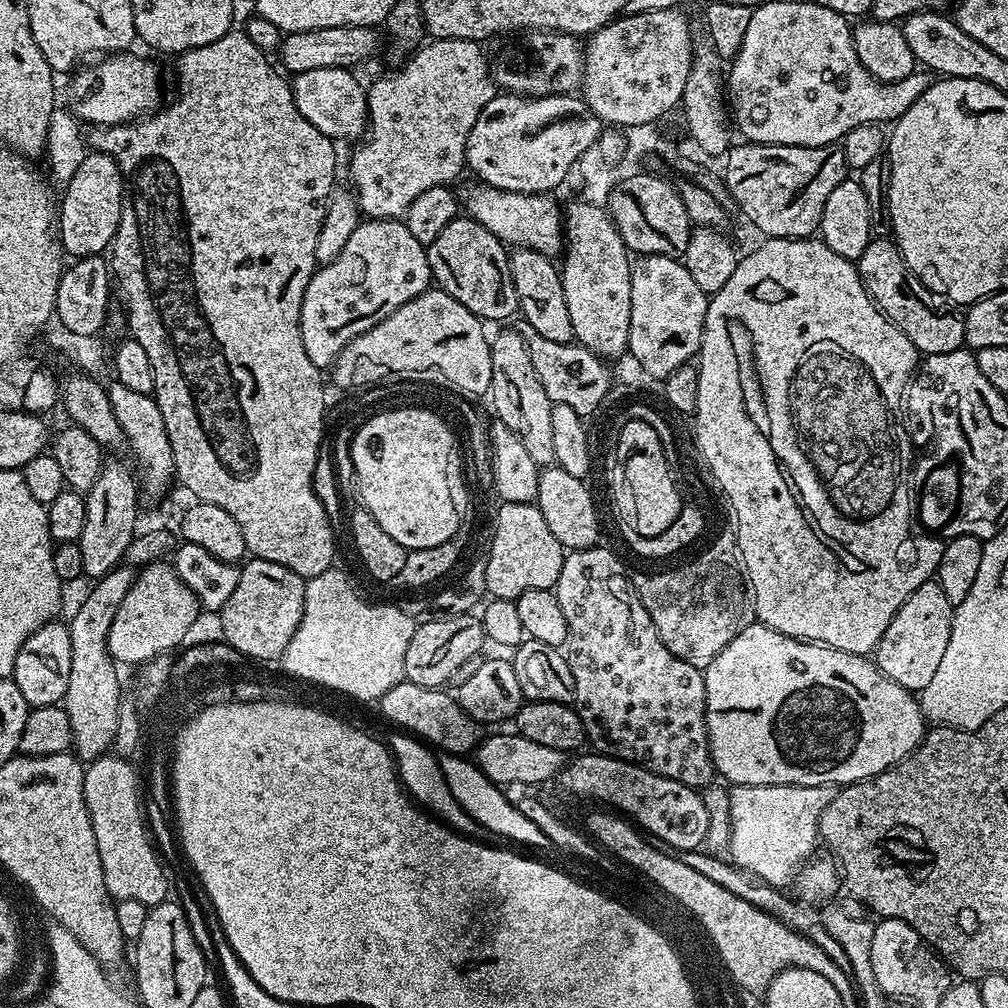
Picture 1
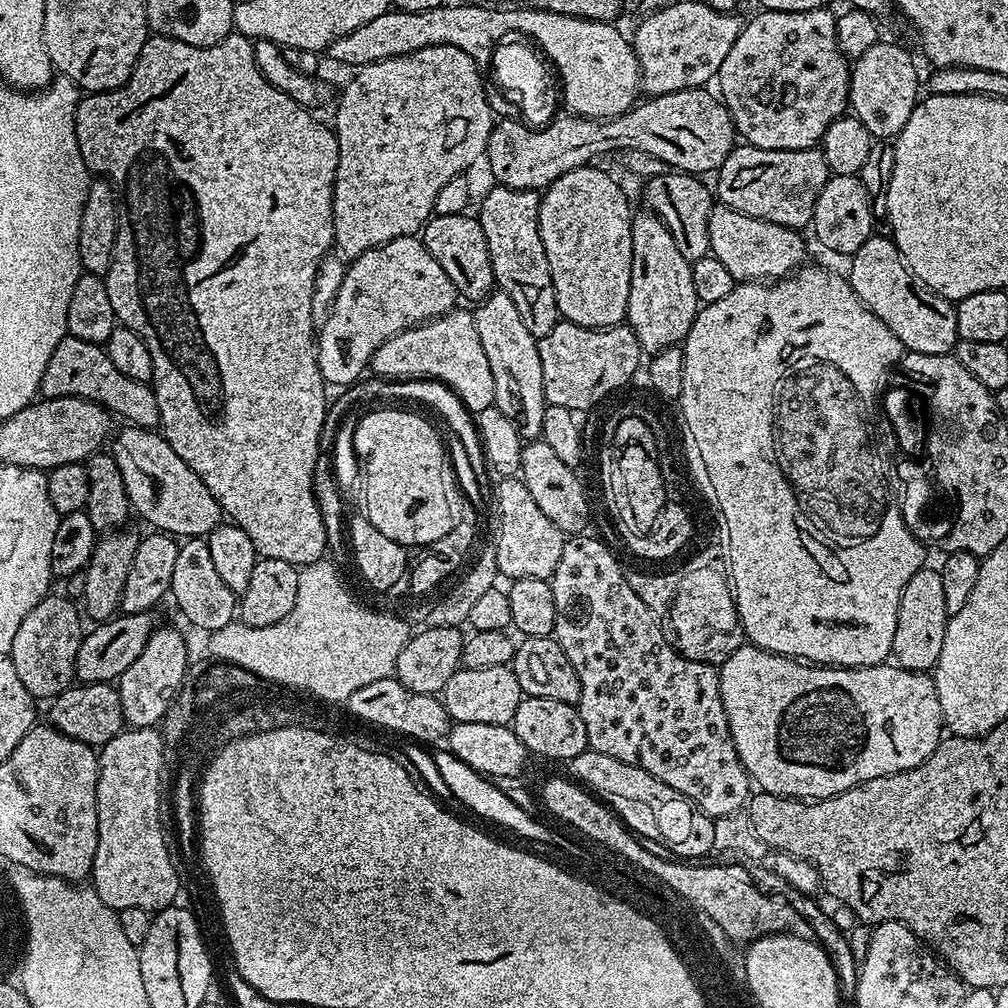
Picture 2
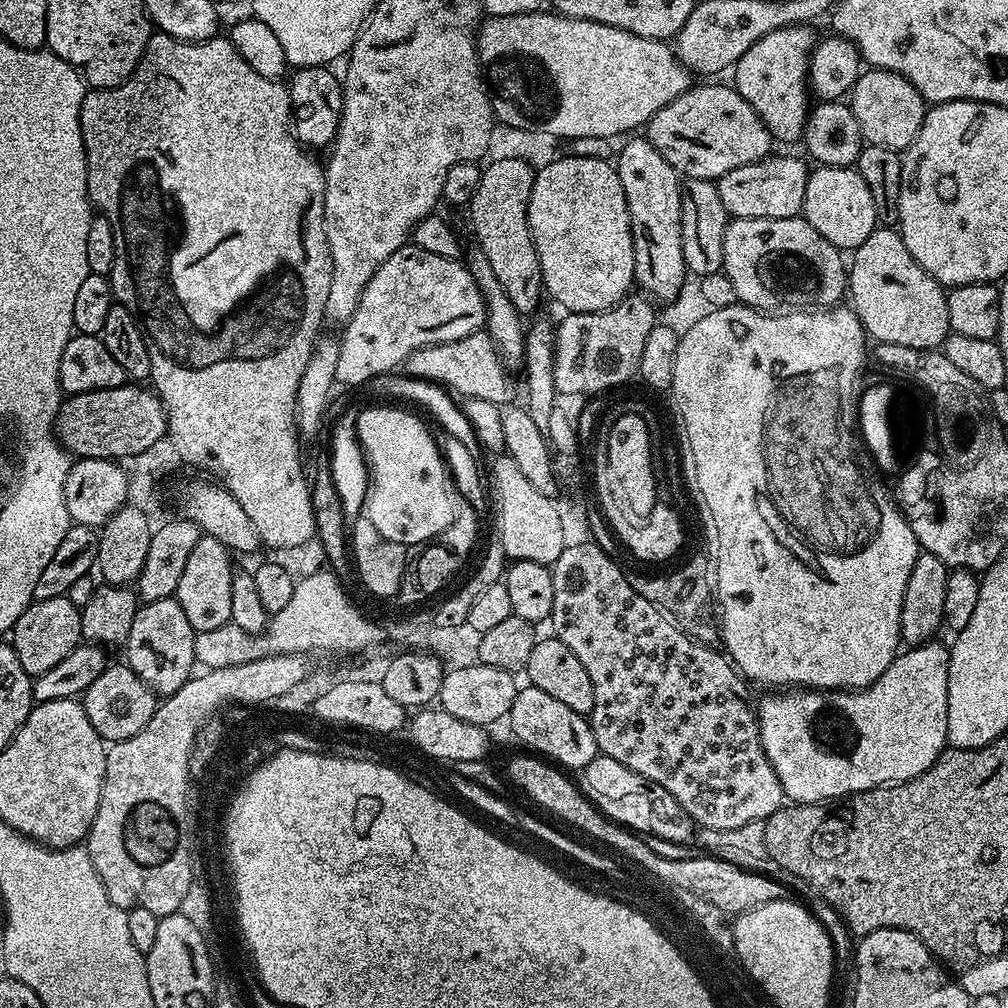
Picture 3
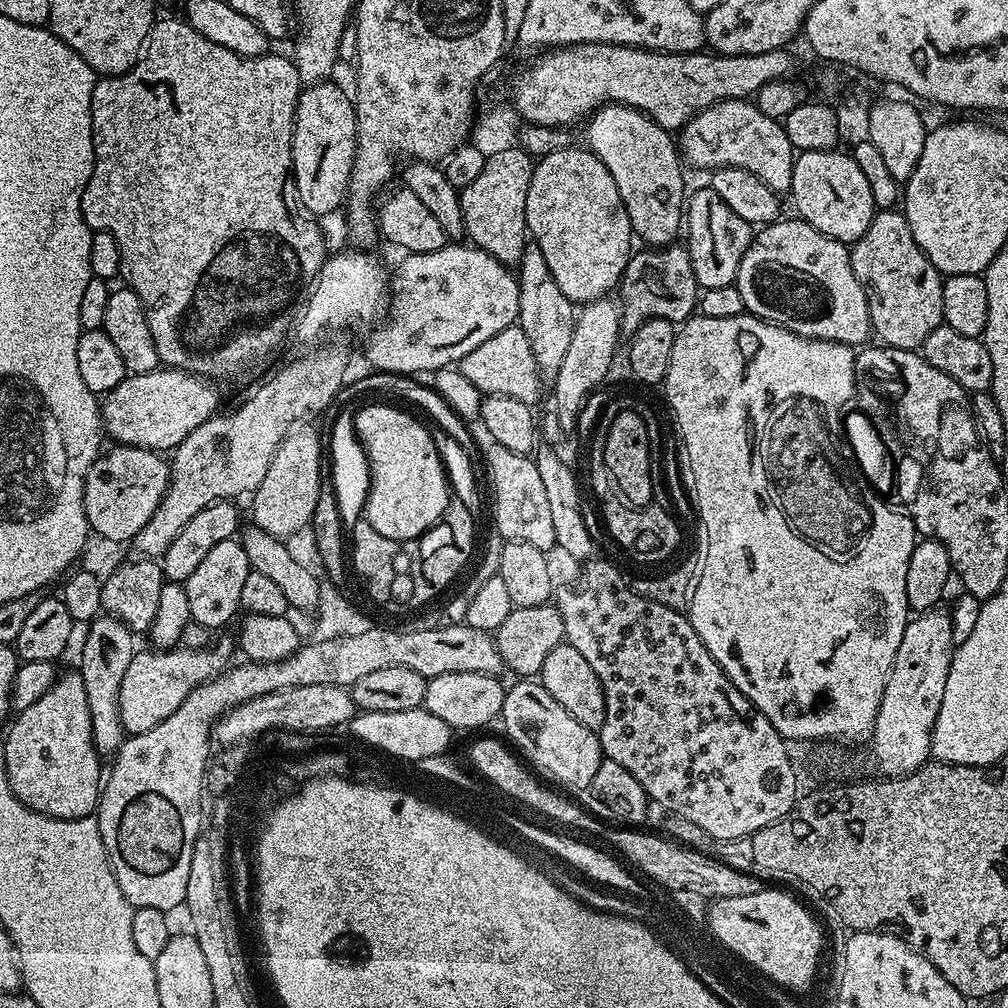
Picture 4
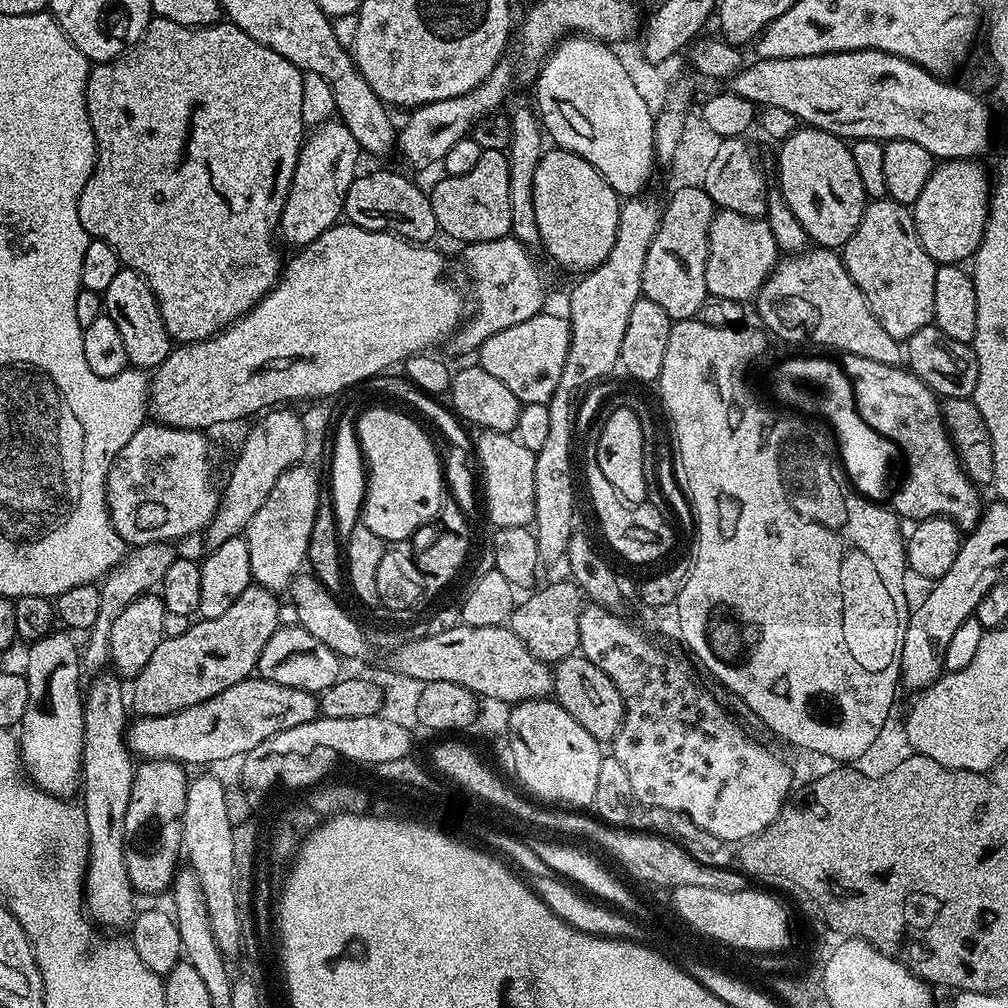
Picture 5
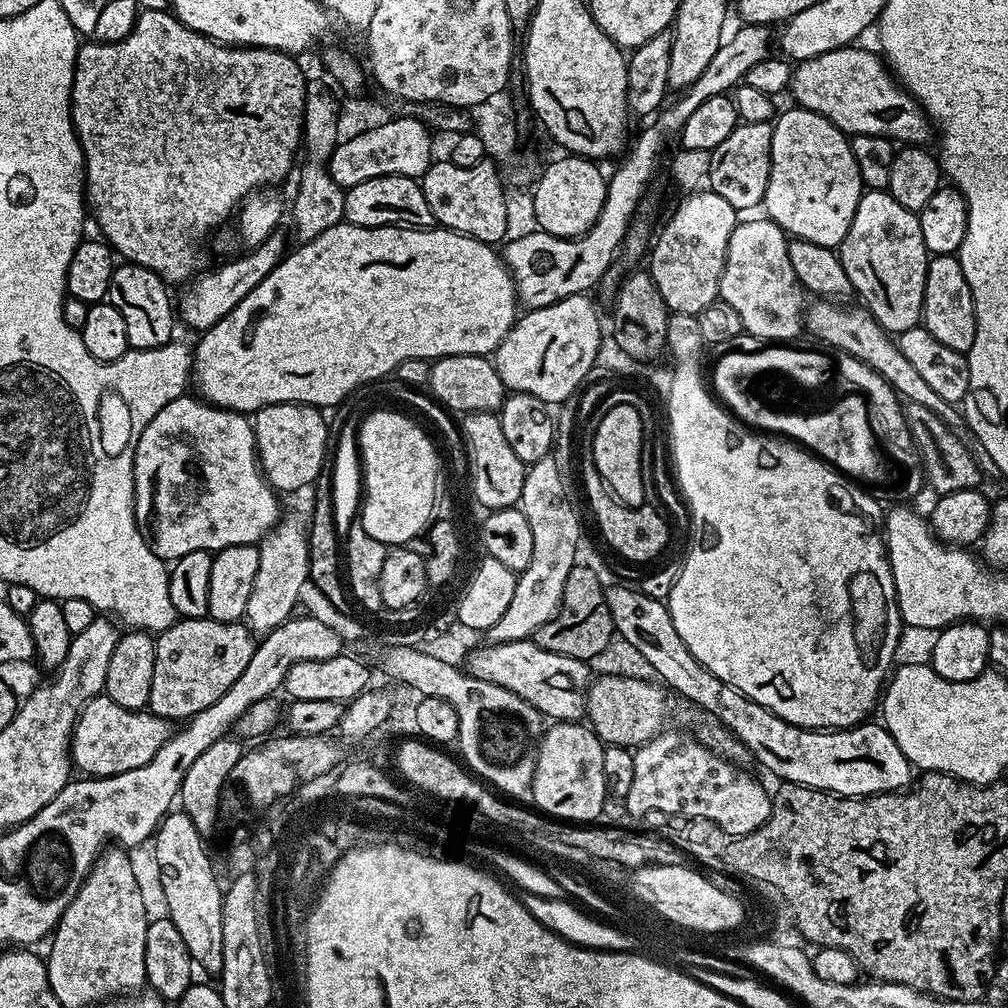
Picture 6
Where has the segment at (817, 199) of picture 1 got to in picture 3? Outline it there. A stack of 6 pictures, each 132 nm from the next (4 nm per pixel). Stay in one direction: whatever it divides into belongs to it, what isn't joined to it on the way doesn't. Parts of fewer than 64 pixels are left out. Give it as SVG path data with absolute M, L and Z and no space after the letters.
M769 155L766 160L750 162L746 166L738 166L720 177L716 184L718 194L722 198L722 206L732 218L790 218L803 213L806 198L806 182L808 181L809 165L804 165L796 156Z

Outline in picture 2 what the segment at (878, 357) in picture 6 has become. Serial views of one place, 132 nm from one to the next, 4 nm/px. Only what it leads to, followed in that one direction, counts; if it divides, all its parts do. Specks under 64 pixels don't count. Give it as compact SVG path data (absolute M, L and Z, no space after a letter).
M722 203L713 207L708 223L708 246L711 255L716 256L718 262L722 262L722 266L726 266L726 270L730 270L730 274L738 282L775 282L801 267L805 260L804 240L800 236L803 235L797 229L747 216Z

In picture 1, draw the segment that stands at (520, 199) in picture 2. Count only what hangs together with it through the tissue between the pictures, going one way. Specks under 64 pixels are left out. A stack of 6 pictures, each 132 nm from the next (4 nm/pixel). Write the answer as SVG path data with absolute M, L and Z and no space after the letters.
M512 248L508 261L510 278L514 278L514 290L518 290L519 315L523 323L534 326L534 330L538 330L538 334L542 334L542 338L547 338L549 342L573 343L574 326L570 326L566 294L562 290L560 270L553 257L538 254L538 250L529 248Z

